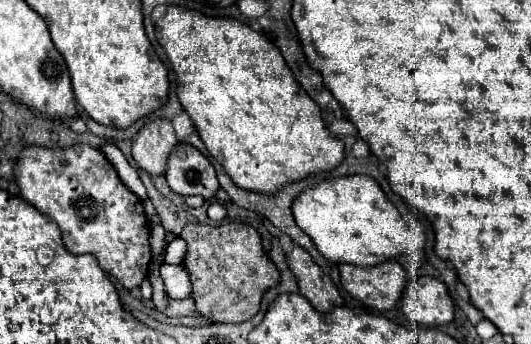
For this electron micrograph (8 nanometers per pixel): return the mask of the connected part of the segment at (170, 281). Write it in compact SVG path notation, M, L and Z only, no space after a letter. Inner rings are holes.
M162 264L160 276L164 280L164 290L168 298L188 298L190 296L190 278L186 268L174 264Z

